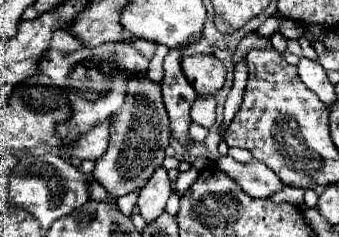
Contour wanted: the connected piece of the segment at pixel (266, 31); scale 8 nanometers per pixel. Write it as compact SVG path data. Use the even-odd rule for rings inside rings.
M271 16L265 24L261 24L261 26L257 28L257 34L259 34L259 36L263 36L263 38L271 38L271 36L273 36L273 32L275 32L275 30L279 30L279 24L281 24L281 22L283 22L283 20L277 20L277 18L273 18L273 16Z

